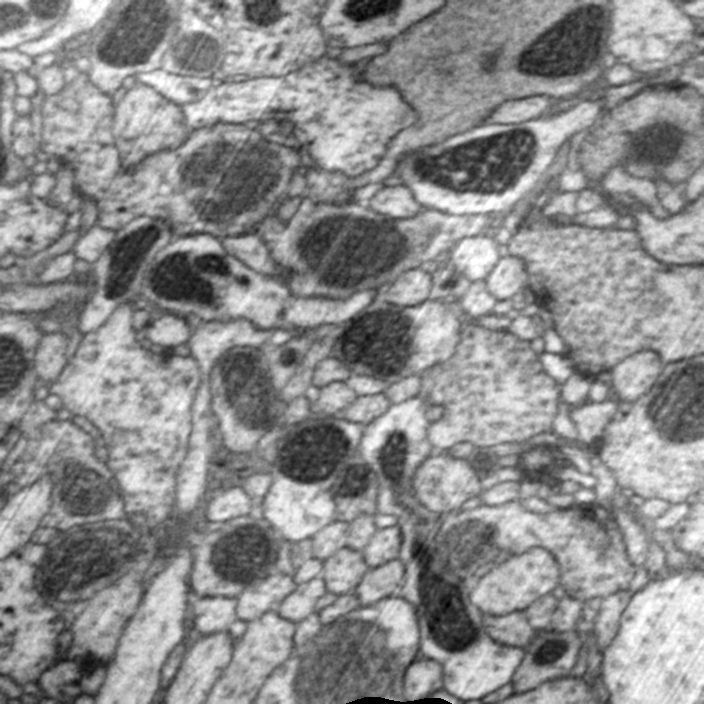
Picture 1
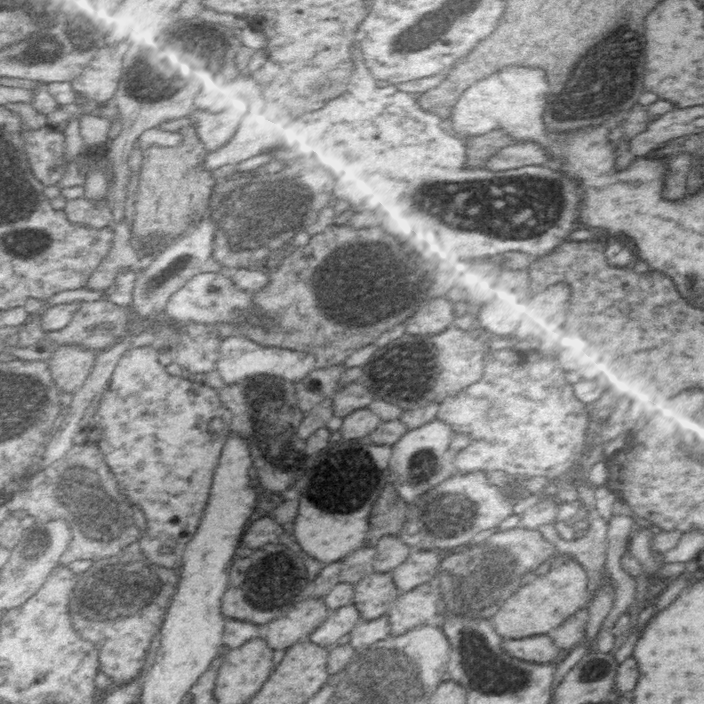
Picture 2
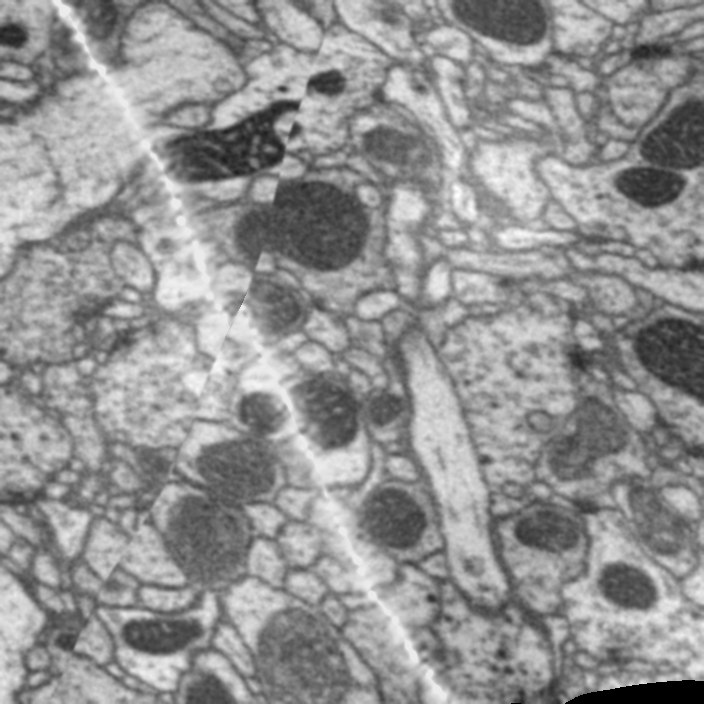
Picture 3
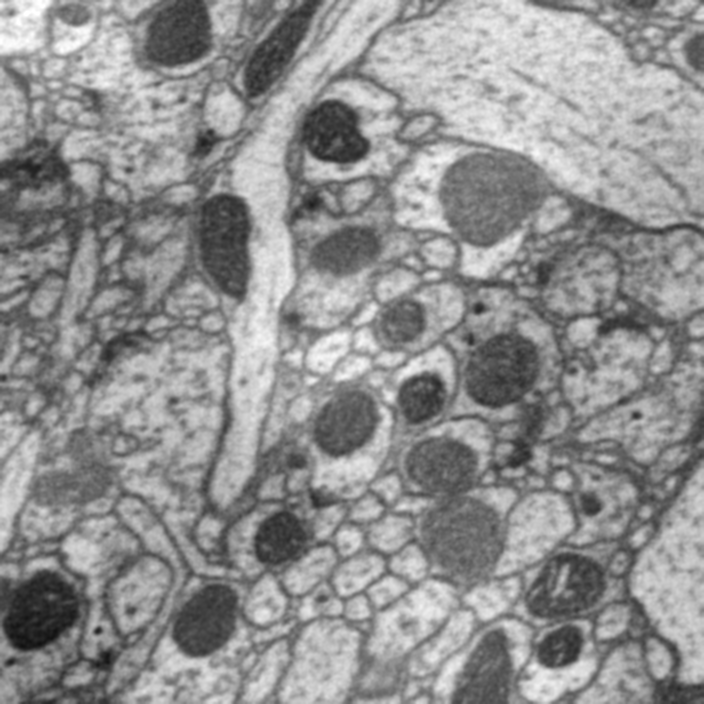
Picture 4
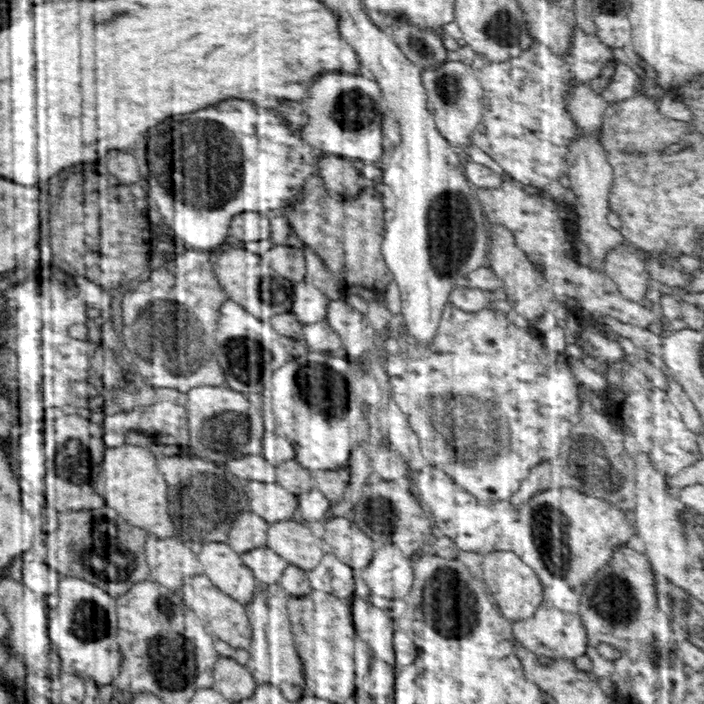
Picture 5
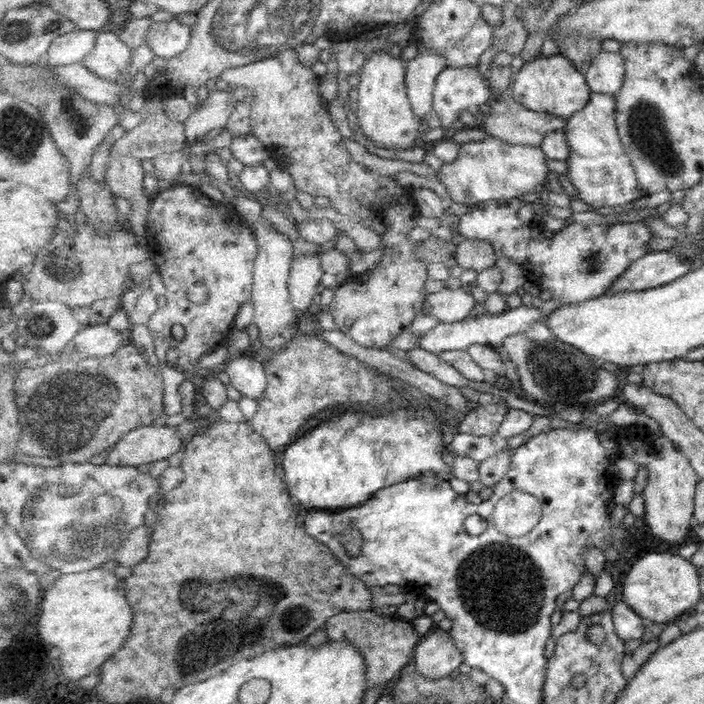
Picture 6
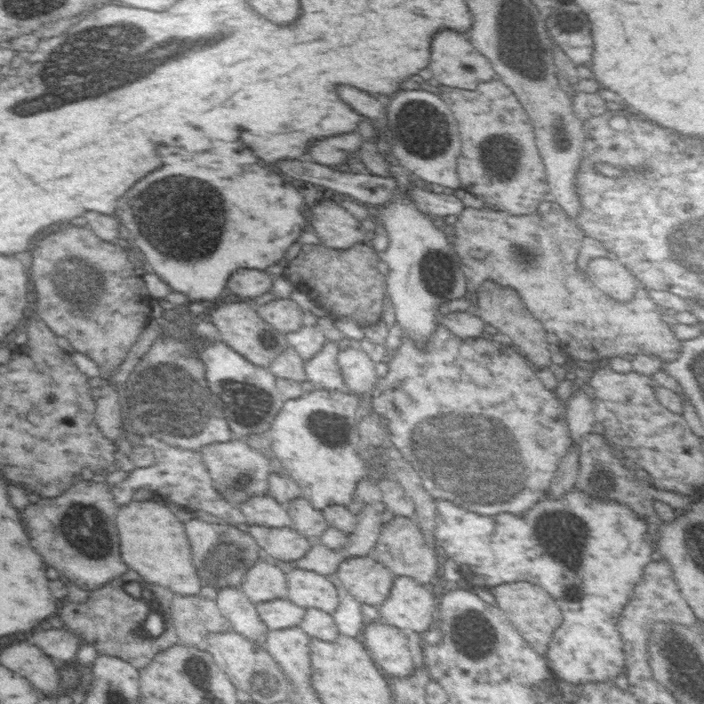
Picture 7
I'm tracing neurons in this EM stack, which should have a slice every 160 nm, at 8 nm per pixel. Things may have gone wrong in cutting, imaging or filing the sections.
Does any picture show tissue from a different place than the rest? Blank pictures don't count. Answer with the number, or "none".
6

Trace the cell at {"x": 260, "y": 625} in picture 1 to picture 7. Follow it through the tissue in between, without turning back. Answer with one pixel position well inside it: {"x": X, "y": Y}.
{"x": 357, "y": 697}

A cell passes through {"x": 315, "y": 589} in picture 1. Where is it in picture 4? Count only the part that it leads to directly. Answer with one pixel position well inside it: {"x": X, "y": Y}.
{"x": 354, "y": 574}

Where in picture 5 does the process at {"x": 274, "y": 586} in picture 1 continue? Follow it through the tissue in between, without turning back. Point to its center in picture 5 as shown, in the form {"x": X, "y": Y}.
{"x": 342, "y": 537}

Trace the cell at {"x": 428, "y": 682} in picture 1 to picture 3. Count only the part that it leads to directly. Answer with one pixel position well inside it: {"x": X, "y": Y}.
{"x": 227, "y": 641}

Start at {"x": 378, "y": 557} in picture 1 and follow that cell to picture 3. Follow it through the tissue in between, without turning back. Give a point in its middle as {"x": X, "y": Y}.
{"x": 267, "y": 519}

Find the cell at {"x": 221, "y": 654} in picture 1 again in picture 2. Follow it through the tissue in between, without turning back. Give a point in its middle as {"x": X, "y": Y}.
{"x": 244, "y": 670}

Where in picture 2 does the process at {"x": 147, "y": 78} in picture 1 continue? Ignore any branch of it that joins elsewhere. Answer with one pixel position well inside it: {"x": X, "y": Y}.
{"x": 215, "y": 131}

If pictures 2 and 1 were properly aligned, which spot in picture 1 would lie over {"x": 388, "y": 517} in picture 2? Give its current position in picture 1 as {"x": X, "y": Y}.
{"x": 365, "y": 482}

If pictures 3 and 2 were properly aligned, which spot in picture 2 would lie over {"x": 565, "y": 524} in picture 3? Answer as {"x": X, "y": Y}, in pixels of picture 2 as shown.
{"x": 107, "y": 578}

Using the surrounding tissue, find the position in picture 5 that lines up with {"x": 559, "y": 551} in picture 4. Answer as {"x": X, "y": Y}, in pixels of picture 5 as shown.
{"x": 104, "y": 518}

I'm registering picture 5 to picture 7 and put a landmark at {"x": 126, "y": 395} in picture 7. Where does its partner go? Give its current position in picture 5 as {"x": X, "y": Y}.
{"x": 123, "y": 326}

